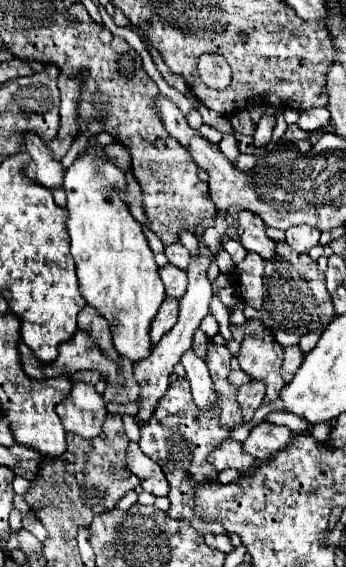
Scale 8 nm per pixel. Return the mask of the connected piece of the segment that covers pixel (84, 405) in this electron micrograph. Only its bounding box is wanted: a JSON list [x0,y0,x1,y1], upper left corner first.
[56,383,108,439]

